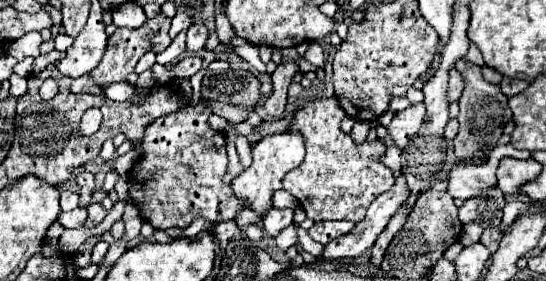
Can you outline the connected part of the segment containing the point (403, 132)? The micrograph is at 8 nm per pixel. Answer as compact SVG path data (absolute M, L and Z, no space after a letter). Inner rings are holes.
M414 104L404 112L398 112L388 124L388 136L392 138L394 146L404 150L408 140L418 132L422 118L424 118L424 104Z

